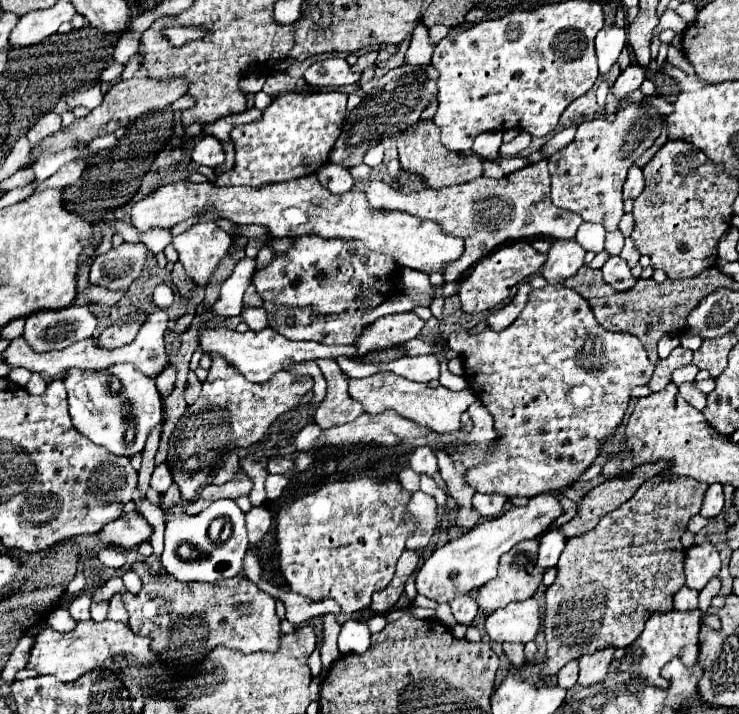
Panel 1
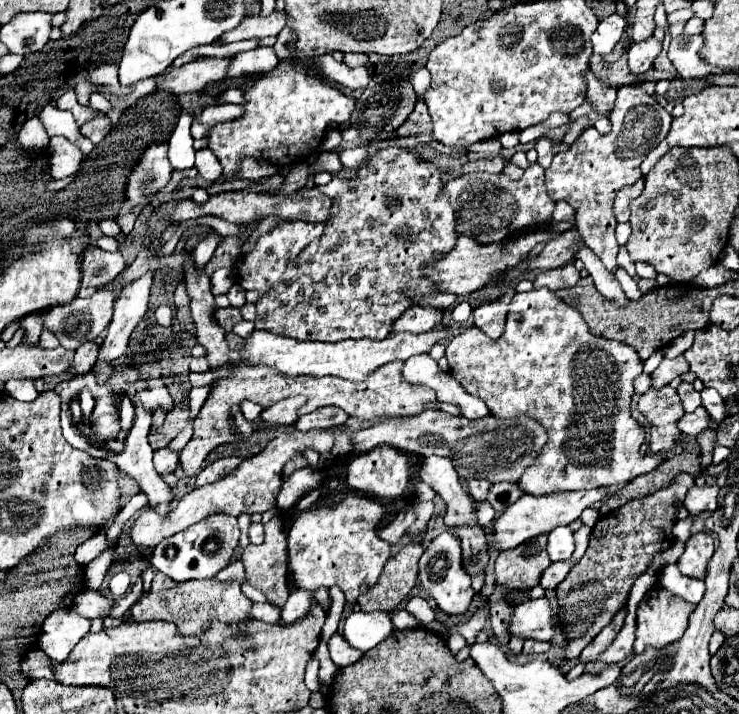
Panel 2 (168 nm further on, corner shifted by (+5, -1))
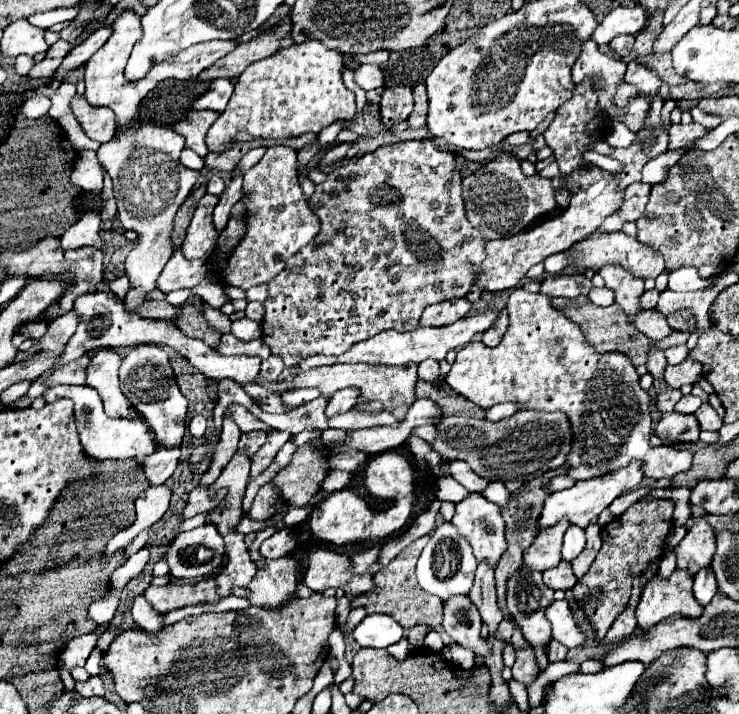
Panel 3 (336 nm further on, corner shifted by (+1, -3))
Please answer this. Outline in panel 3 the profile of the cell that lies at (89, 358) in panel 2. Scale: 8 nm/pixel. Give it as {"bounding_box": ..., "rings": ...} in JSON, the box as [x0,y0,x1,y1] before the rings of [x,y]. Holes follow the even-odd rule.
{"bounding_box":[45,355,89,387],"rings":[[[83,355],[75,361],[69,361],[61,367],[57,367],[45,381],[45,385],[55,387],[55,385],[83,385],[83,377],[87,375],[87,365],[89,365],[89,355]]]}

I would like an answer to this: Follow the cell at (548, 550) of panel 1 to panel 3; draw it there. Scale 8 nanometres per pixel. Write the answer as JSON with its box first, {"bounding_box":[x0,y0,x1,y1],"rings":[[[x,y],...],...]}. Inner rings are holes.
{"bounding_box":[563,525,585,561],"rings":[[[571,525],[563,539],[563,561],[573,561],[585,549],[585,531]]]}

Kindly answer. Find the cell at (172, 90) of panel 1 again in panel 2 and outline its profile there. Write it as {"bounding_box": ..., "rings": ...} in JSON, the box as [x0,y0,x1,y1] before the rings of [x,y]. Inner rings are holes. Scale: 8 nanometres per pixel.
{"bounding_box":[157,59,229,95],"rings":[[[199,59],[185,63],[181,67],[169,67],[163,75],[159,73],[157,89],[169,91],[175,95],[199,93],[207,83],[219,81],[225,77],[229,59]]]}

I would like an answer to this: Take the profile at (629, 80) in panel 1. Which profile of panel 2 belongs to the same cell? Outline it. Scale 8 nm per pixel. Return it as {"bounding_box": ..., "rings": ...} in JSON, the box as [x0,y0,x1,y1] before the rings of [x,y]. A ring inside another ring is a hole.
{"bounding_box":[627,39,661,75],"rings":[[[647,39],[647,43],[633,43],[627,51],[627,65],[633,75],[643,75],[651,69],[651,63],[661,51],[661,41]]]}

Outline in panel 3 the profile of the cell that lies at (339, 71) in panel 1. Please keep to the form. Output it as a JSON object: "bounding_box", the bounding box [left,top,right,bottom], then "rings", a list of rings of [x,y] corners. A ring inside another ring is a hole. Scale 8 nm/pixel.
{"bounding_box":[355,65,385,89],"rings":[[[361,65],[355,69],[355,81],[365,89],[381,89],[385,85],[385,75],[377,65]]]}

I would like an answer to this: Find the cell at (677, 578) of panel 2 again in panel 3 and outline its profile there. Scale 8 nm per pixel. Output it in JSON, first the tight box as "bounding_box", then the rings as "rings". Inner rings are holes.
{"bounding_box":[693,567,717,605],"rings":[[[703,567],[695,575],[693,593],[695,593],[695,597],[701,605],[707,605],[713,599],[713,595],[717,593],[717,581],[715,581],[715,573],[713,573],[711,567]]]}

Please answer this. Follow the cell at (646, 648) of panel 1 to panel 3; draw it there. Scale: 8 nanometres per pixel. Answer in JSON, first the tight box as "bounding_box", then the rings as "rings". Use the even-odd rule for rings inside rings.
{"bounding_box":[637,569,703,631],"rings":[[[681,569],[667,579],[651,577],[641,593],[641,601],[637,607],[637,621],[641,631],[651,629],[659,621],[671,615],[685,615],[685,617],[699,617],[703,613],[703,605],[695,599],[693,591],[693,575]]]}

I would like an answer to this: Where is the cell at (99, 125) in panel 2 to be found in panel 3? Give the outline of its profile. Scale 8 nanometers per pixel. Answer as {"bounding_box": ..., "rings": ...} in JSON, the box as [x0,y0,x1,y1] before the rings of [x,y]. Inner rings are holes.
{"bounding_box":[71,95,117,143],"rings":[[[75,95],[71,101],[71,111],[91,139],[99,143],[107,143],[113,139],[117,123],[115,113],[109,107],[95,107],[83,95]]]}

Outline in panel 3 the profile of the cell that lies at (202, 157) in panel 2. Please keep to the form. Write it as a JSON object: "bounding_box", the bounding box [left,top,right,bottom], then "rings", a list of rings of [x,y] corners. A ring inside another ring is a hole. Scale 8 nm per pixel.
{"bounding_box":[207,173,225,197],"rings":[[[211,173],[211,175],[207,177],[207,193],[219,197],[219,195],[223,193],[223,189],[225,189],[225,181],[223,181],[223,177],[219,177],[217,173]]]}

